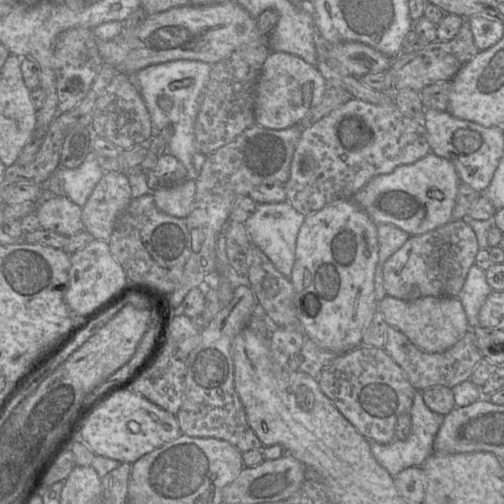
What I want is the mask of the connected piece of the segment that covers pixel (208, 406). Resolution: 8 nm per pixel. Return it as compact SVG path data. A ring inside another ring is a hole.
M240 285L234 290L230 302L222 307L208 326L200 332L199 343L187 360L182 405L176 414L182 434L225 440L242 454L248 450L262 451L264 446L250 428L235 389L231 345L235 336L248 325L257 305L251 287Z

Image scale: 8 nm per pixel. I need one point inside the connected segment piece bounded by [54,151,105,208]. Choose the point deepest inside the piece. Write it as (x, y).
(78, 183)

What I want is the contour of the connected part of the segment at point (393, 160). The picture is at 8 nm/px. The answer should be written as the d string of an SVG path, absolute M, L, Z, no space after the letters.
M350 99L302 130L291 160L289 178L284 184L286 201L304 216L310 215L334 202L352 199L373 177L388 174L400 165L412 164L429 152L423 122L403 115L393 101L375 105Z

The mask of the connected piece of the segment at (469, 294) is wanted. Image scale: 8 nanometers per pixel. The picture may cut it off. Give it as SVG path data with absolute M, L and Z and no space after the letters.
M474 263L470 267L457 296L466 313L470 328L479 326L480 309L492 291L492 288L487 283L485 271Z

